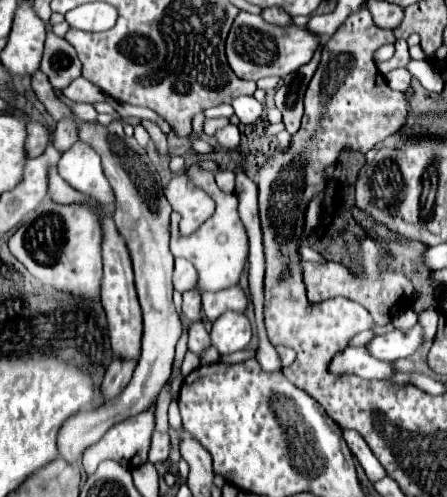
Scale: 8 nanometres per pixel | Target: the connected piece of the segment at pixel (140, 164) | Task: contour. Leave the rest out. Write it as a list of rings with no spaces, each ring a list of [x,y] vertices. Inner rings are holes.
[[[112,122],[108,128],[102,126],[94,126],[94,124],[82,124],[80,130],[80,140],[88,142],[90,146],[94,146],[100,154],[102,154],[102,166],[104,166],[104,174],[116,194],[116,212],[114,212],[114,222],[118,232],[122,234],[130,258],[132,258],[132,270],[134,270],[134,284],[136,284],[136,292],[138,292],[138,300],[142,306],[142,318],[144,318],[144,334],[142,334],[142,354],[138,360],[138,366],[134,370],[132,380],[128,382],[128,386],[122,390],[122,394],[118,394],[118,398],[104,402],[98,408],[90,408],[90,410],[82,410],[76,416],[70,416],[70,420],[66,420],[66,424],[62,424],[62,430],[58,434],[58,452],[60,456],[74,464],[80,460],[82,452],[90,446],[96,444],[96,440],[102,438],[102,434],[112,428],[114,424],[128,420],[130,416],[138,416],[138,412],[144,412],[146,408],[152,408],[164,388],[164,384],[170,378],[170,368],[172,368],[172,360],[174,360],[174,346],[182,334],[182,324],[180,318],[174,310],[172,304],[172,270],[174,270],[174,256],[170,252],[170,202],[166,202],[164,196],[164,186],[160,182],[160,176],[156,172],[156,168],[152,166],[148,154],[144,148],[138,146],[138,142],[134,138],[128,138],[122,130],[120,122]]]

